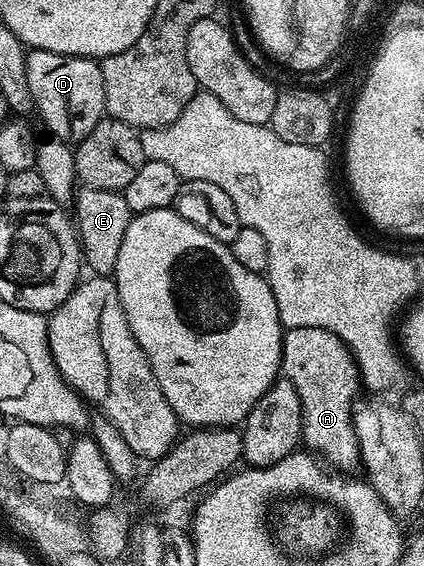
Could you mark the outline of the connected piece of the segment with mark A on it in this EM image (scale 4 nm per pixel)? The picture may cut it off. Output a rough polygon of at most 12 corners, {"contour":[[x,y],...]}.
{"contour":[[330,330],[284,332],[303,447],[345,474],[361,459],[352,415],[362,381]]}

